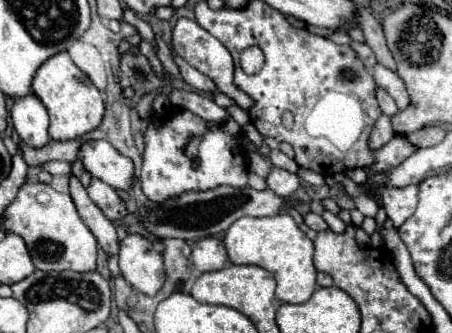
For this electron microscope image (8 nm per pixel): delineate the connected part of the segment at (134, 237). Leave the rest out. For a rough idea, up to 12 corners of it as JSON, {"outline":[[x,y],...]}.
{"outline":[[139,233],[121,241],[119,269],[151,297],[165,283],[163,255]]}

